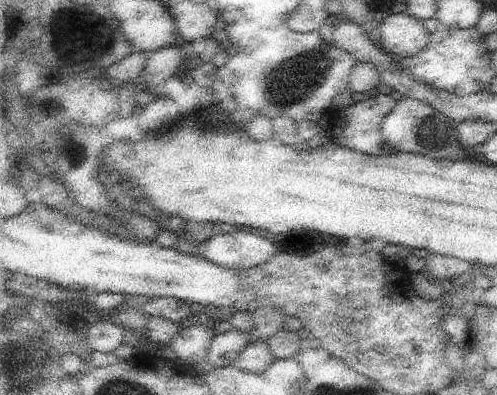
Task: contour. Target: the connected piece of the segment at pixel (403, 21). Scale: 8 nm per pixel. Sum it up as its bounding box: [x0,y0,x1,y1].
[380,12,429,57]

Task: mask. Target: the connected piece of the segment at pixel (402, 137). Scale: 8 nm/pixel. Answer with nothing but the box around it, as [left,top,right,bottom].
[382,97,473,160]

